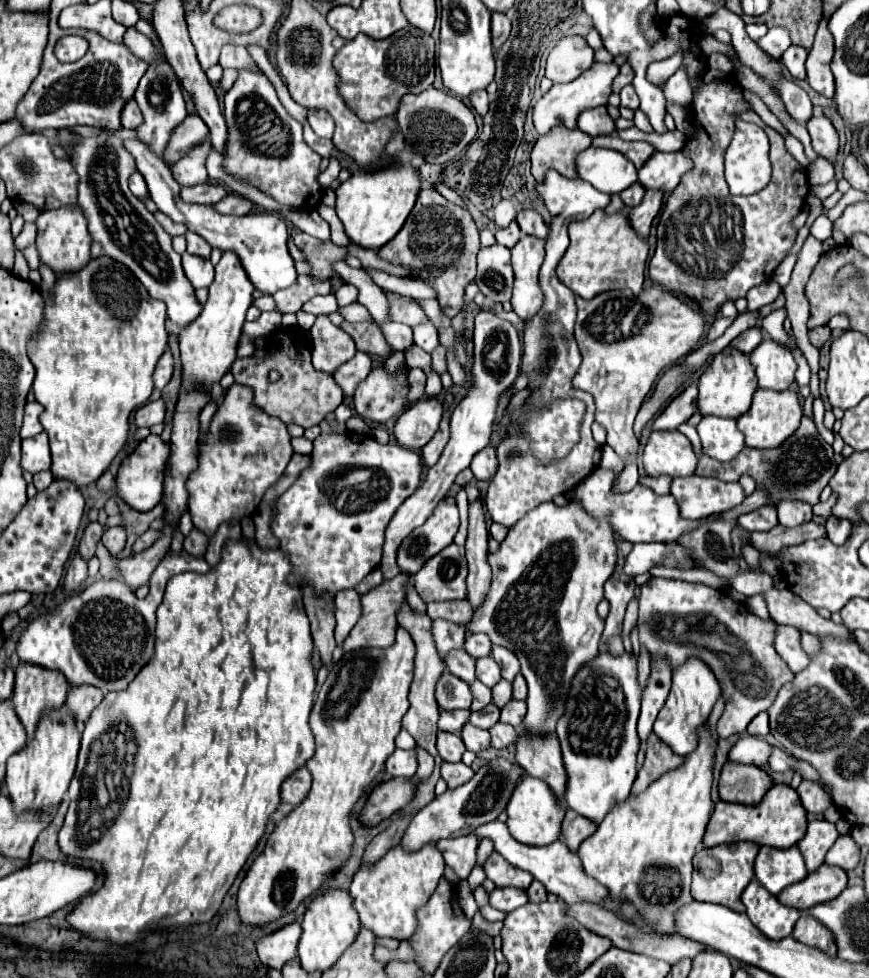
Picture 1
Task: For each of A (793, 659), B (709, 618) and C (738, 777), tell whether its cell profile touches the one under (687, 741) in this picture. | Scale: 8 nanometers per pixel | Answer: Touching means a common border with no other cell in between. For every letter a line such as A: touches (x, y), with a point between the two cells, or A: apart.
A: apart
B: touches (706, 665)
C: apart

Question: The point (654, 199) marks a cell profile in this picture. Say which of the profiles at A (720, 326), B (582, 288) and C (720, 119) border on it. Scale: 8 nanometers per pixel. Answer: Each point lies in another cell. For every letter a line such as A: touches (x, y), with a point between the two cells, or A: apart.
A: apart
B: touches (632, 225)
C: touches (663, 204)

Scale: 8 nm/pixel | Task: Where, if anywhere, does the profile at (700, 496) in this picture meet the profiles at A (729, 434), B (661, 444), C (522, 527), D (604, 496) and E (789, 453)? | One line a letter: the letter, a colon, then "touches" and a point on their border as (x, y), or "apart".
A: apart
B: touches (683, 476)
C: apart
D: touches (679, 511)
E: touches (716, 478)

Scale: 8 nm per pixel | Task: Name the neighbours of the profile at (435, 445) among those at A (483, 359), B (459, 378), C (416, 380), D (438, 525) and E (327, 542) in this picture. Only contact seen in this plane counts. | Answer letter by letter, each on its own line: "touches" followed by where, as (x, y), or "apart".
A: touches (444, 446)
B: apart
C: apart
D: apart
E: touches (421, 460)

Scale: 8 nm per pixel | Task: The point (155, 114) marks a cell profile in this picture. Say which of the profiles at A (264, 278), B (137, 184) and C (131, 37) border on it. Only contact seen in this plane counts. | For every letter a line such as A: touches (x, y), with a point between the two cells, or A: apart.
A: touches (148, 147)
B: apart
C: touches (157, 58)

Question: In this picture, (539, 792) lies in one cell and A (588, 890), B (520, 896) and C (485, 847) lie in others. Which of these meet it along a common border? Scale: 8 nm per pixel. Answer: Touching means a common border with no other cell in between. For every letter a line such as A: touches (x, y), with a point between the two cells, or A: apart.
A: touches (525, 843)
B: apart
C: apart

